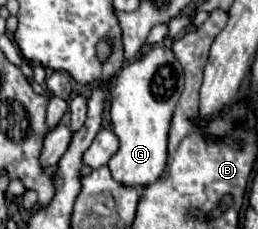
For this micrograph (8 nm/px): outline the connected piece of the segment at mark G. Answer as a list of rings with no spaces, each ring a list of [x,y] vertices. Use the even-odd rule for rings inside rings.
[[[152,47],[144,59],[124,63],[112,83],[110,117],[114,133],[120,139],[120,149],[108,161],[108,169],[124,187],[152,185],[166,167],[168,131],[172,113],[184,89],[184,73],[170,47]]]

